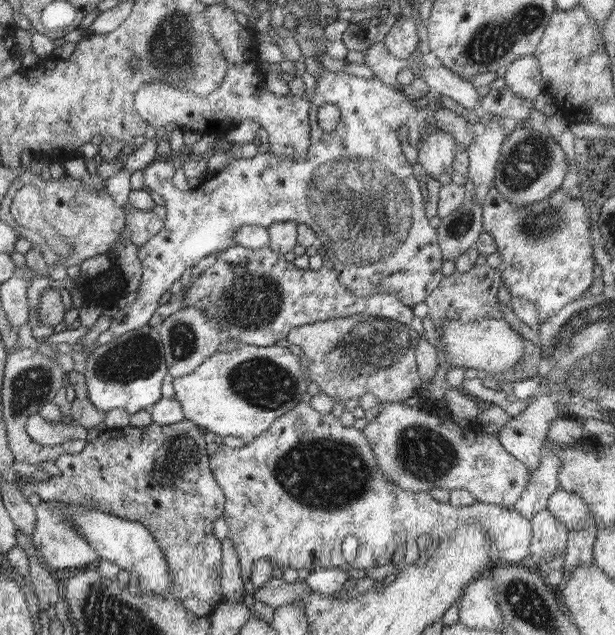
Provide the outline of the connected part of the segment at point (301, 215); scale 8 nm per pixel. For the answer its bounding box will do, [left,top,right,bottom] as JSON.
[109,60,445,337]

